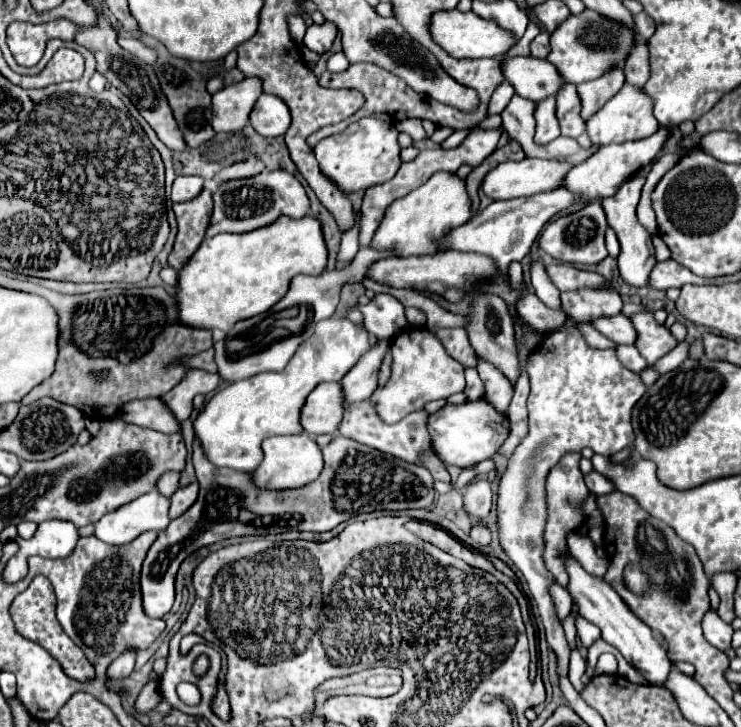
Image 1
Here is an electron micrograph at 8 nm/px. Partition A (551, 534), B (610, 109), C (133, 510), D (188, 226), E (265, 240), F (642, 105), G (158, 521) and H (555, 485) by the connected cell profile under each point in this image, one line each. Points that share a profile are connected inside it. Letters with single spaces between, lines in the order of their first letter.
A H
B F
C G
D
E

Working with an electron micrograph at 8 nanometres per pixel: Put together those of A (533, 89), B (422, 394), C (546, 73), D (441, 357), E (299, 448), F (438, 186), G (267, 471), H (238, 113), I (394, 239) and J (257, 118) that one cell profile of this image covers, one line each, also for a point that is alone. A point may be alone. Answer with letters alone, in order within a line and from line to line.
A C
B D
E G
F I
H
J

